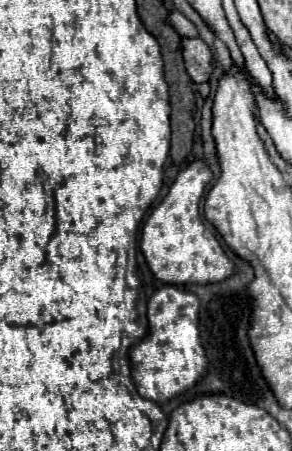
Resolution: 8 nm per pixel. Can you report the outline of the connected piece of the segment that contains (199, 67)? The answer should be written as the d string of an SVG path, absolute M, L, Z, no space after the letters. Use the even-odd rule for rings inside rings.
M182 39L184 63L194 83L206 83L214 71L212 49L202 39Z

